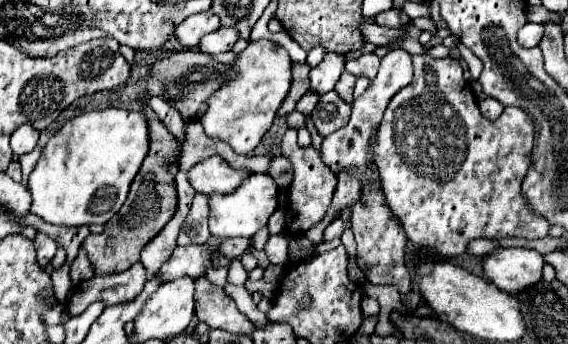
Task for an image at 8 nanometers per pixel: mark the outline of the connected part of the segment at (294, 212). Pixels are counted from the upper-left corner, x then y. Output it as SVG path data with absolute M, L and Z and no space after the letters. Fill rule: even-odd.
M288 129L284 139L282 139L282 155L286 159L290 159L292 163L292 173L294 179L290 183L290 191L288 191L288 213L286 213L286 231L290 235L302 235L308 229L312 229L318 221L322 221L322 217L326 215L326 209L332 203L332 195L338 183L338 177L328 171L328 167L324 167L318 149L314 147L298 147L296 143L296 131Z

